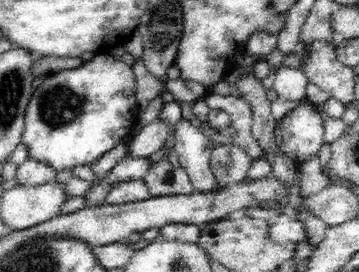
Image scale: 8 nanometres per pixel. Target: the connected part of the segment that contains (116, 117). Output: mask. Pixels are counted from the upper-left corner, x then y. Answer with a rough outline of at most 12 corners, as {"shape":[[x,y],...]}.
{"shape":[[103,52],[34,89],[22,142],[56,173],[132,134],[131,66]]}

